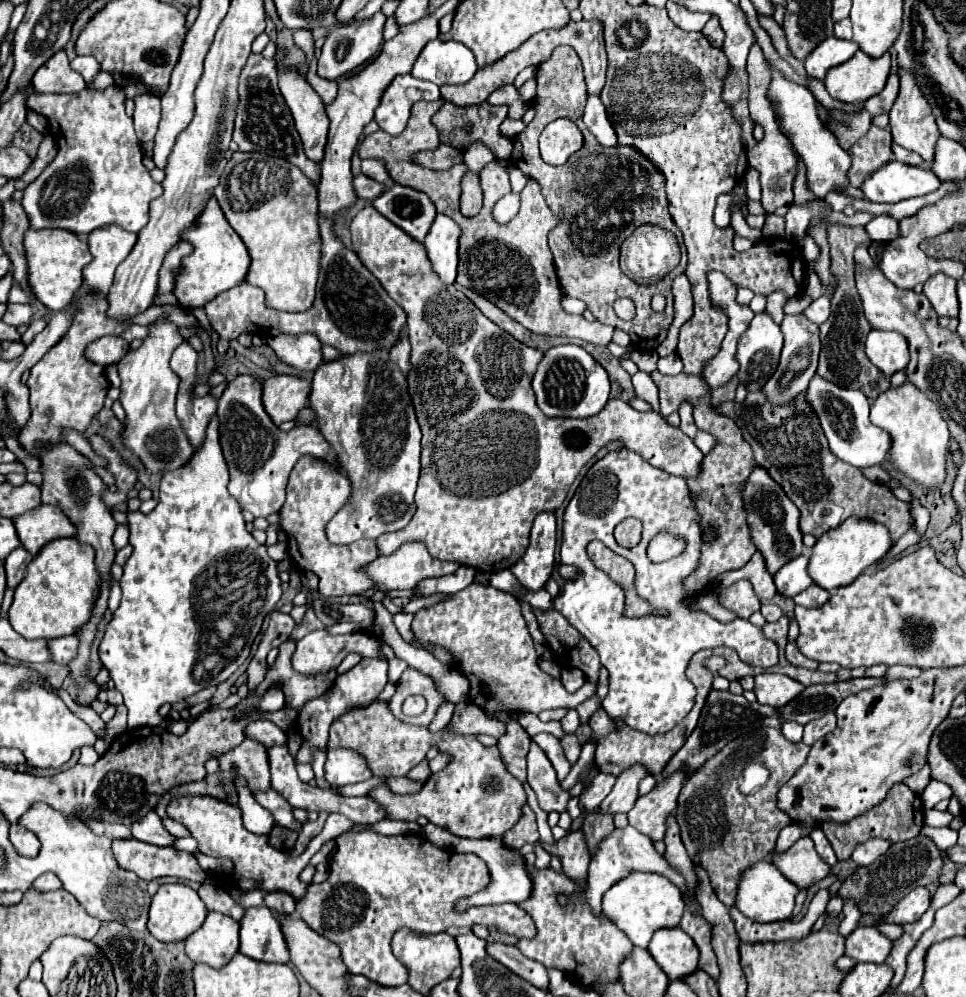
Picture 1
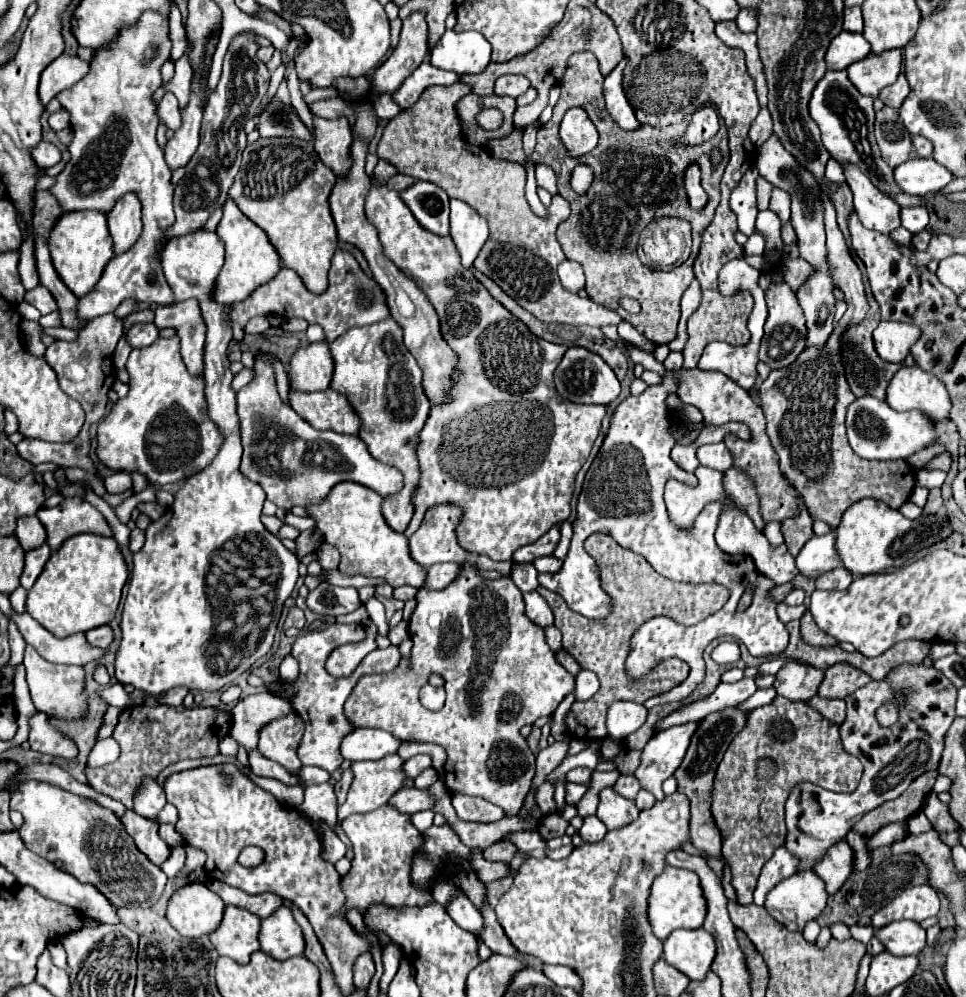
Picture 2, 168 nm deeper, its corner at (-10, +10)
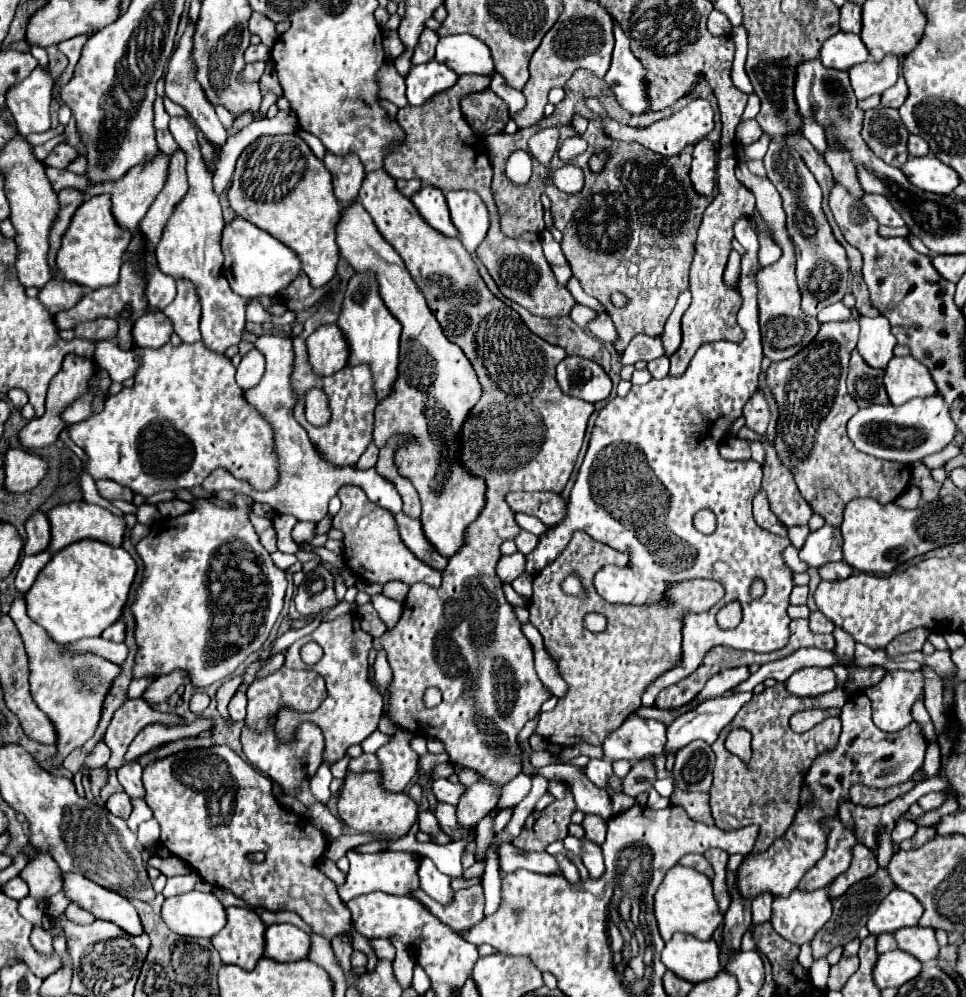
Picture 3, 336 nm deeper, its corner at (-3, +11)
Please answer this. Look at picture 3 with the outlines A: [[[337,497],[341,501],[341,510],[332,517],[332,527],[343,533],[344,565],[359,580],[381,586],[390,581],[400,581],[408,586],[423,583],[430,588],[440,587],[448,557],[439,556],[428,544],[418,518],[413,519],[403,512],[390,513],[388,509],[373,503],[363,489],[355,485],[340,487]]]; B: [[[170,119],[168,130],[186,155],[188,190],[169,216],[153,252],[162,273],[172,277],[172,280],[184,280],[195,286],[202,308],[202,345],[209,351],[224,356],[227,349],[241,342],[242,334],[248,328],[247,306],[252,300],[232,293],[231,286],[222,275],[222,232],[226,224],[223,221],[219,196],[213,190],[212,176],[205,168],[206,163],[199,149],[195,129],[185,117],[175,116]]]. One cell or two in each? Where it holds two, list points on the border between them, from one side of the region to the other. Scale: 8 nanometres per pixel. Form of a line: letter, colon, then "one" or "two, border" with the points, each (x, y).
A: two, border (394, 514), (393, 519), (399, 539), (425, 564), (441, 572)
B: one

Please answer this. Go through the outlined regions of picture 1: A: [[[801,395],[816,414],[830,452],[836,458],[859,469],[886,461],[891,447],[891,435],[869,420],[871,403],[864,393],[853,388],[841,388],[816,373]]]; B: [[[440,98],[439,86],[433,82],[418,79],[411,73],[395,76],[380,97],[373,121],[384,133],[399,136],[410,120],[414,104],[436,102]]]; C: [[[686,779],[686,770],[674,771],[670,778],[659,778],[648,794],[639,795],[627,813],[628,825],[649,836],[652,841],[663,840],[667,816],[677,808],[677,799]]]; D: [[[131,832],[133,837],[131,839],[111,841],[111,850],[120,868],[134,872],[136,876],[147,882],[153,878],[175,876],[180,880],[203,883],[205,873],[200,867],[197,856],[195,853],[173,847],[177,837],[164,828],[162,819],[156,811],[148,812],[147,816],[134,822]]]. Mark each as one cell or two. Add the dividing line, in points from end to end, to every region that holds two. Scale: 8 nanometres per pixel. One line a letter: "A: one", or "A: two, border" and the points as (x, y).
A: one
B: one
C: one
D: two, border (133, 837), (154, 845), (172, 847)

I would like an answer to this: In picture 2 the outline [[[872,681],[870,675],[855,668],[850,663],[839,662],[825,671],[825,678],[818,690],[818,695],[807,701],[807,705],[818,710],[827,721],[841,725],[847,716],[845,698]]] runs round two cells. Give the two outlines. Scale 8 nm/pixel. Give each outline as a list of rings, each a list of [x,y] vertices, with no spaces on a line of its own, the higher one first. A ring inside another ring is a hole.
[[[839,662],[825,671],[825,678],[818,690],[819,697],[845,699],[850,693],[856,692],[872,681],[870,675],[855,668],[850,663]]]
[[[817,695],[808,700],[807,705],[818,710],[818,713],[822,714],[823,718],[827,718],[827,721],[835,722],[835,725],[841,725],[847,716],[845,699],[831,699]]]

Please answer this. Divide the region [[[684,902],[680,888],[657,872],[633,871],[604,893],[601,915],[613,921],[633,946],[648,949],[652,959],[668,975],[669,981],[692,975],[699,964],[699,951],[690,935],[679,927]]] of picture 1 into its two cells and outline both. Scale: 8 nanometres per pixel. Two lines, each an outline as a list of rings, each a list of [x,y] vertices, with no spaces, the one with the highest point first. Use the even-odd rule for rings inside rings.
[[[630,872],[609,888],[601,901],[601,915],[613,921],[615,926],[626,934],[633,946],[645,949],[654,931],[679,926],[683,910],[684,902],[680,888],[677,888],[667,876],[657,875],[657,872]]]
[[[679,926],[654,931],[647,949],[668,975],[669,981],[681,980],[698,969],[698,948],[690,935]]]

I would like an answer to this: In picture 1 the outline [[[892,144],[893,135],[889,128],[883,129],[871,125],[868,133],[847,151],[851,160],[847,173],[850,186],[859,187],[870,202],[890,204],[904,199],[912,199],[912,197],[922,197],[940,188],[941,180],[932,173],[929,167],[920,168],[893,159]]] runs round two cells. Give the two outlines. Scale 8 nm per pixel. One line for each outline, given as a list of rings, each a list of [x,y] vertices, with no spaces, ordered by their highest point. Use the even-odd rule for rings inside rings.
[[[871,125],[868,133],[847,151],[851,165],[847,179],[850,186],[860,187],[873,170],[893,160],[893,135],[889,128]]]
[[[893,159],[873,170],[859,188],[870,202],[892,204],[928,195],[940,185],[941,180],[929,167],[920,168]]]

